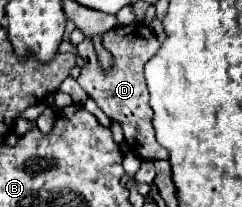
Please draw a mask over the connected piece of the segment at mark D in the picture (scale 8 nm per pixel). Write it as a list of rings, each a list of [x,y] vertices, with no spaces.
[[[132,23],[126,27],[116,27],[108,33],[104,33],[102,47],[112,53],[114,63],[110,71],[102,71],[100,61],[96,57],[94,45],[84,39],[76,49],[78,55],[84,59],[82,73],[78,77],[78,85],[88,93],[90,99],[96,101],[96,105],[116,123],[120,123],[126,143],[134,155],[138,155],[144,161],[156,161],[156,159],[168,159],[168,151],[158,145],[152,129],[152,109],[148,103],[148,89],[144,79],[144,65],[152,59],[152,55],[160,49],[160,43],[150,27],[144,23]]]

